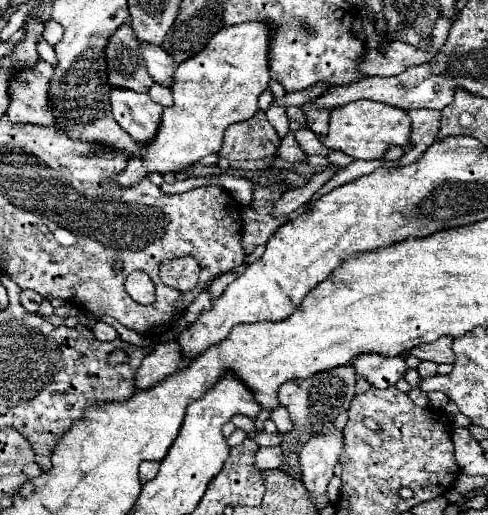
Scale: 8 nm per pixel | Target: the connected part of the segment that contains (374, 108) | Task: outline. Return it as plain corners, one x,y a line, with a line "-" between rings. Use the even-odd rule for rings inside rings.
356,100
342,108
334,108
330,112
328,134
320,134
318,140
326,148
340,150
352,158
362,158
362,160
382,158
388,146
410,144
410,116
396,106
388,106
374,100

